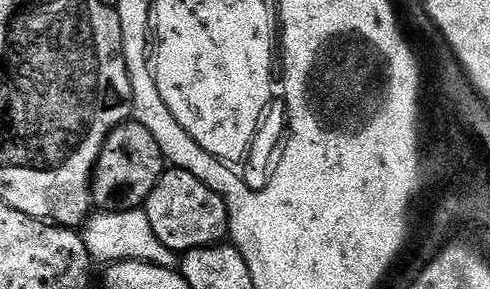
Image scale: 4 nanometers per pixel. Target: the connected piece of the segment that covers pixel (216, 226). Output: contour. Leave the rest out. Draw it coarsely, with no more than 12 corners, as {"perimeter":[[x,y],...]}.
{"perimeter":[[168,167],[147,198],[153,234],[176,254],[229,232],[221,194]]}

